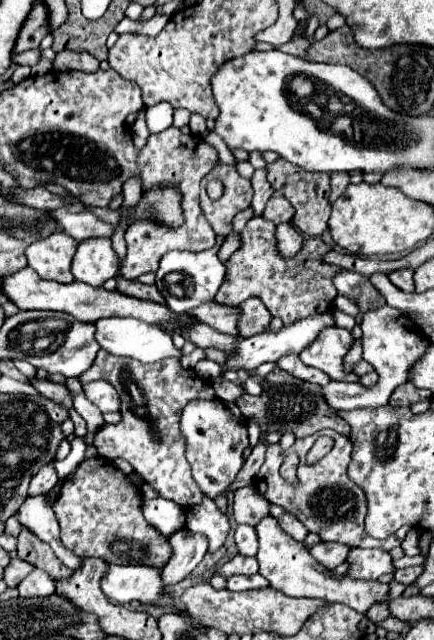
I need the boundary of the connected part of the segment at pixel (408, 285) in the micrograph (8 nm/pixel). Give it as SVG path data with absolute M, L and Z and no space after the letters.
M398 269L398 271L392 271L392 273L388 275L388 279L390 279L396 287L400 287L402 291L414 291L412 275L414 275L412 269Z

